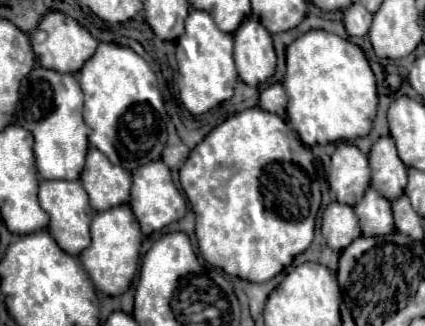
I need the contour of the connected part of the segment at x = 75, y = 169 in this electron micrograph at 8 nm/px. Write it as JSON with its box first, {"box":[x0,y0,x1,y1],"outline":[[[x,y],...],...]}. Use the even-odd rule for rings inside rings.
{"box":[16,67,88,181],"outline":[[[36,67],[22,81],[16,123],[32,133],[34,157],[42,179],[76,181],[84,167],[88,151],[88,127],[82,119],[82,89],[74,75]]]}

